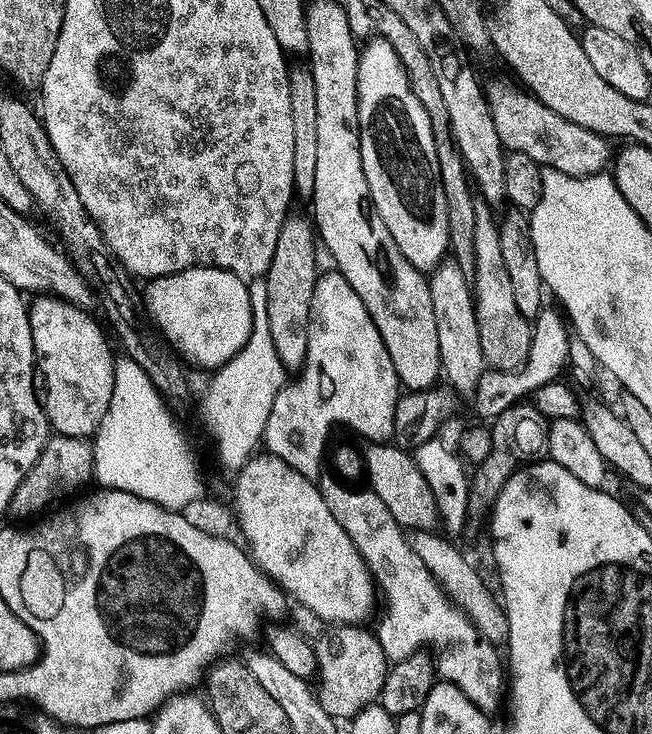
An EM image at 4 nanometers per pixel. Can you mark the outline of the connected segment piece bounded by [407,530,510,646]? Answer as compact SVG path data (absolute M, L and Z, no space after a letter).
M416 530L407 537L408 544L422 558L422 566L430 570L430 574L440 583L440 587L448 593L452 603L458 605L472 619L472 625L480 631L490 643L503 645L510 634L508 615L504 612L503 603L488 593L480 572L455 548L447 535L436 530Z

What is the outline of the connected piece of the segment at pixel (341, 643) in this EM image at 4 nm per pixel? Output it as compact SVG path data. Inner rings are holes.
M338 624L329 627L329 632L322 633L320 641L315 641L316 676L320 685L316 684L314 691L322 710L334 718L356 716L362 709L380 699L390 661L375 631L368 629L367 632L366 629L359 624Z

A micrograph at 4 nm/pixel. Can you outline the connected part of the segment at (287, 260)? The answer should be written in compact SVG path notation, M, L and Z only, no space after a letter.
M289 214L282 222L278 246L274 246L274 258L270 258L268 274L263 277L266 286L266 318L270 318L270 336L274 338L274 350L278 358L288 370L299 370L304 366L308 345L310 298L314 298L318 275L318 240L314 235L313 221L305 216Z

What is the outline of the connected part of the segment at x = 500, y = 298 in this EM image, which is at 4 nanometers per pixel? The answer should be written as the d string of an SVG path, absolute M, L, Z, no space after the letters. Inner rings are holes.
M477 203L474 218L474 274L470 277L470 285L476 302L478 338L482 340L485 365L497 372L513 372L515 368L524 367L524 359L530 354L532 324L514 303L514 290L510 290L506 262L502 262L498 220L492 217L492 212L489 205Z

